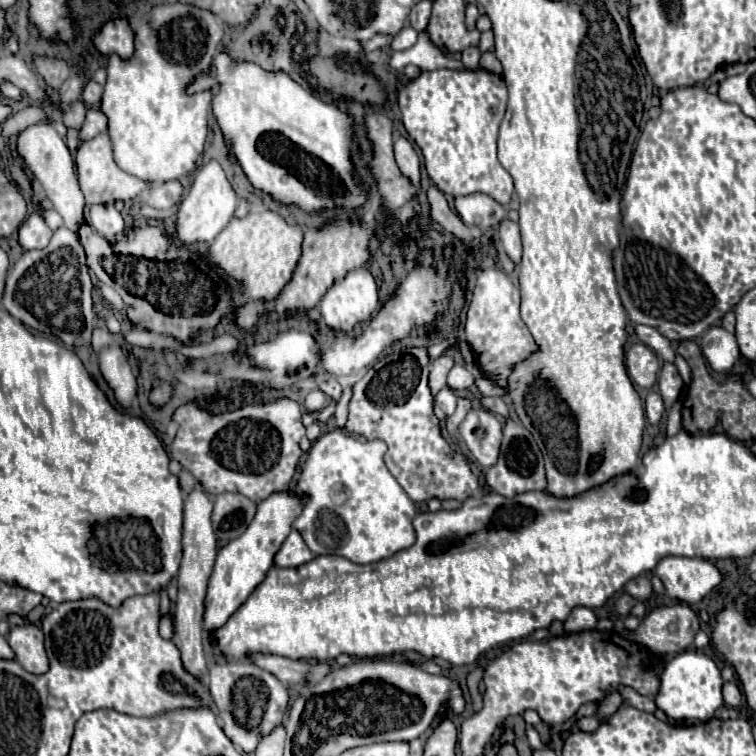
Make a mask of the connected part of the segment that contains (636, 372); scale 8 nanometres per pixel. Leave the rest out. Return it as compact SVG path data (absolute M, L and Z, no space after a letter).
M641 342L629 348L625 356L625 366L627 366L629 378L641 388L651 388L657 382L657 372L661 370L661 364L655 352Z

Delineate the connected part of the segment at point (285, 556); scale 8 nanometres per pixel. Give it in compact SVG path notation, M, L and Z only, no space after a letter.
M291 530L291 534L287 536L287 540L279 548L279 552L275 554L275 566L295 568L295 566L301 566L301 564L309 562L311 558L313 558L313 554L307 548L307 544L303 542L301 534L297 530Z

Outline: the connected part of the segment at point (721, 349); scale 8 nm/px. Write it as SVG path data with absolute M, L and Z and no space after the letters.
M711 326L701 340L701 350L715 372L727 372L739 358L737 340L723 326Z

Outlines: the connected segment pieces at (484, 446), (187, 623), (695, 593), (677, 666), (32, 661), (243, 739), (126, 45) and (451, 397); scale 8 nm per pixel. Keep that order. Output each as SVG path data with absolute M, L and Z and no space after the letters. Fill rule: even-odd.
M485 408L471 410L465 418L465 422L459 426L459 432L463 436L463 442L469 448L469 458L479 464L481 468L491 468L495 466L499 458L499 446L501 446L501 424L497 418L487 412ZM481 428L483 436L479 438L475 430Z
M195 488L191 494L185 496L185 508L183 508L183 560L179 566L179 594L173 606L173 618L175 618L175 644L181 652L183 666L197 678L203 678L207 670L207 658L205 658L205 634L203 634L203 602L205 602L205 590L207 580L213 570L213 562L217 556L217 542L211 528L211 512L213 502L211 496Z
M665 556L655 574L661 578L669 598L689 604L699 602L721 582L719 570L705 558Z
M685 650L681 654L675 654L665 664L663 674L659 676L659 694L655 696L655 704L659 710L663 710L669 718L675 720L683 720L683 718L709 720L713 712L719 706L723 706L721 686L723 686L723 678L715 662L699 650Z
M13 626L7 636L9 646L15 652L17 662L31 674L45 674L49 670L49 660L43 646L43 632L33 626Z
M251 660L219 662L209 668L209 690L217 704L223 732L243 752L255 752L259 738L269 734L283 722L283 714L289 704L287 688L267 670L261 670Z
M115 18L105 22L91 38L95 50L103 56L117 54L127 60L135 52L135 32L129 18Z
M443 388L437 396L435 396L435 402L437 402L437 406L447 414L447 416L451 416L453 412L455 412L455 404L457 404L457 396L455 396L455 392L451 390L451 388Z

